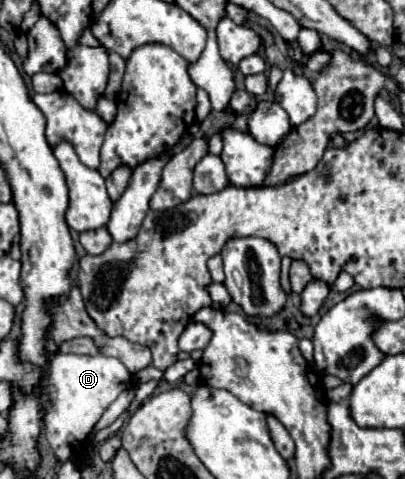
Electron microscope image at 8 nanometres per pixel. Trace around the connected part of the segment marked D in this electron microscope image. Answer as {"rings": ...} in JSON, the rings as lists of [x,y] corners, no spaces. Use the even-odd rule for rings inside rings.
{"rings":[[[56,353],[48,367],[46,385],[42,391],[46,439],[60,461],[72,459],[86,443],[94,425],[108,405],[132,385],[130,371],[116,357],[108,355],[64,355]]]}

